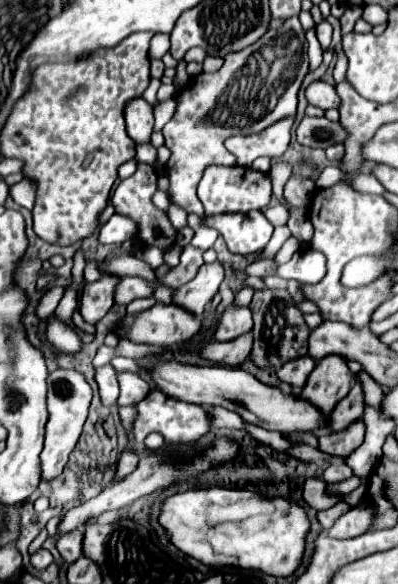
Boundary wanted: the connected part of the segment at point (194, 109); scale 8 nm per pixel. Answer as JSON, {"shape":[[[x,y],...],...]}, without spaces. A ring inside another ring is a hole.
{"shape":[[[297,16],[287,18],[285,24],[277,30],[269,30],[263,38],[259,38],[255,44],[247,46],[241,52],[227,54],[223,66],[217,72],[203,72],[195,76],[185,88],[177,92],[177,108],[175,116],[165,124],[163,136],[165,136],[165,146],[171,150],[171,158],[165,164],[167,176],[171,180],[171,196],[175,204],[185,208],[187,212],[195,212],[203,216],[203,204],[197,196],[197,184],[205,172],[207,166],[219,164],[219,166],[237,166],[235,156],[231,156],[223,142],[229,136],[235,134],[255,134],[263,132],[263,128],[269,128],[275,124],[275,120],[283,120],[283,116],[295,118],[295,108],[297,108],[297,92],[301,88],[301,82],[305,74],[309,72],[309,58],[307,58],[307,40],[305,40],[305,30],[299,22]],[[279,36],[289,36],[295,40],[297,50],[289,46],[287,56],[283,56],[283,66],[289,70],[285,74],[275,74],[275,80],[267,86],[247,86],[247,80],[251,78],[253,72],[257,72],[257,66],[253,70],[253,62],[257,64],[259,50],[267,50],[271,46],[273,38]]]}

